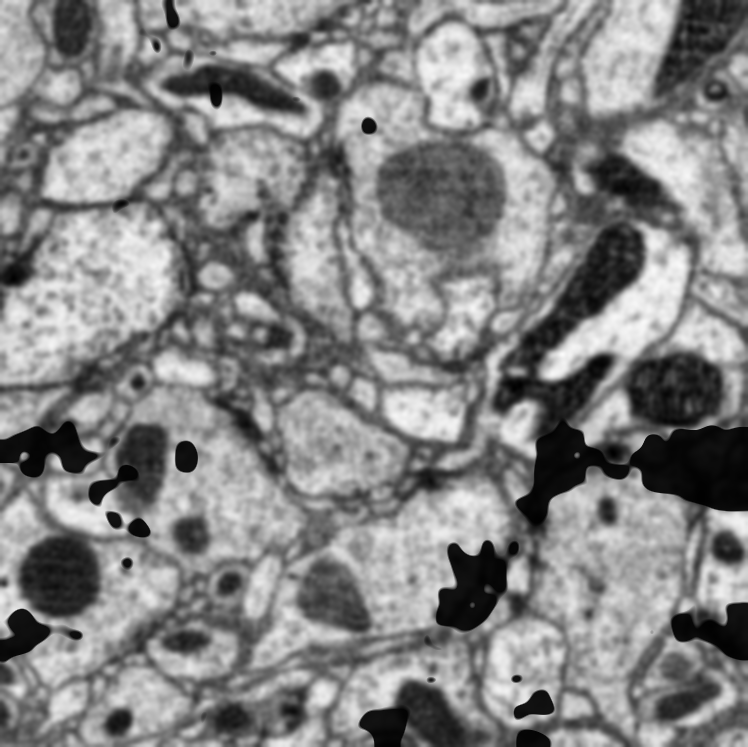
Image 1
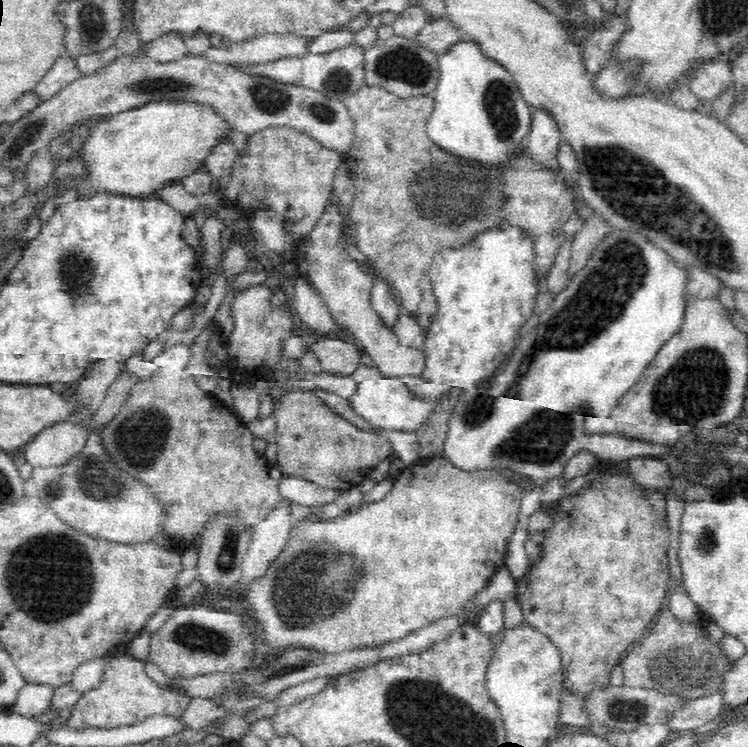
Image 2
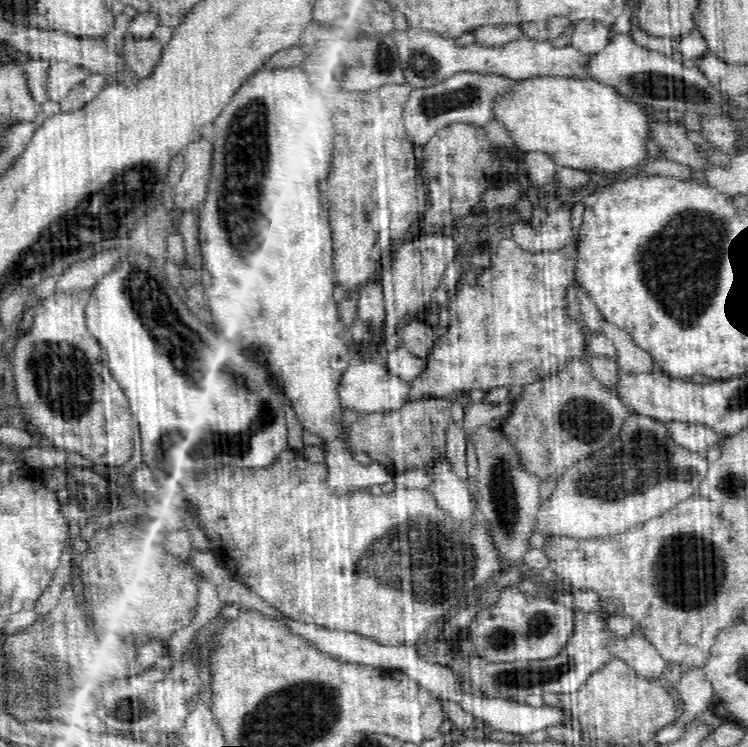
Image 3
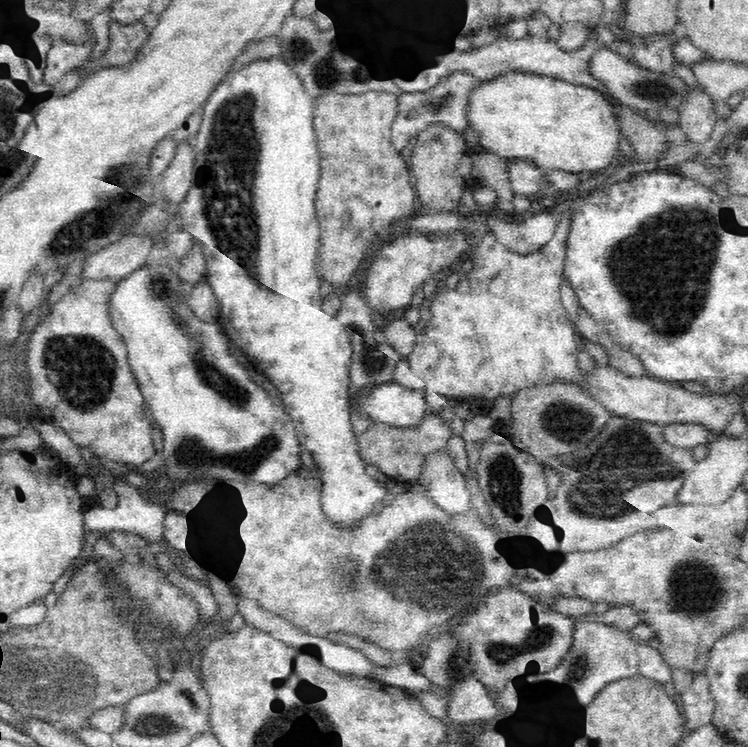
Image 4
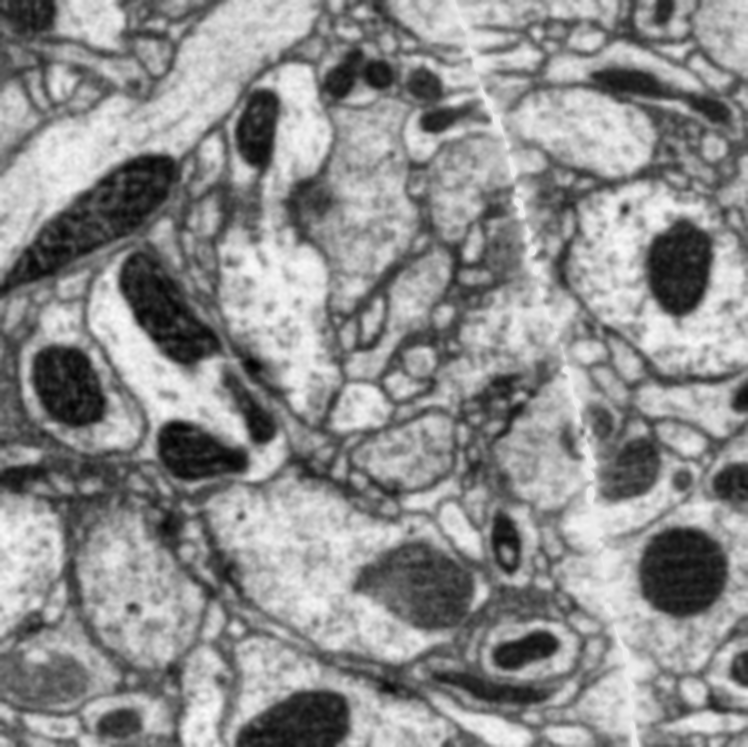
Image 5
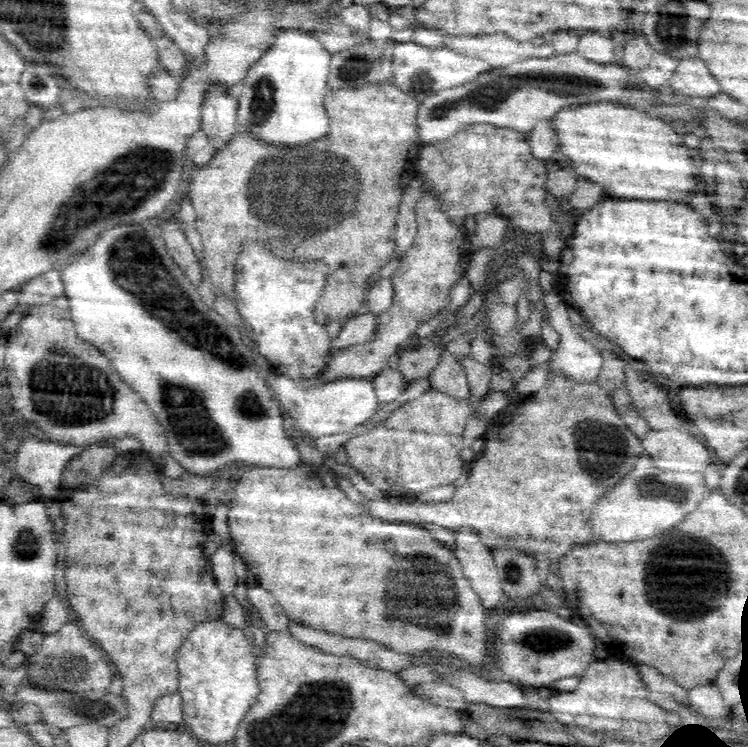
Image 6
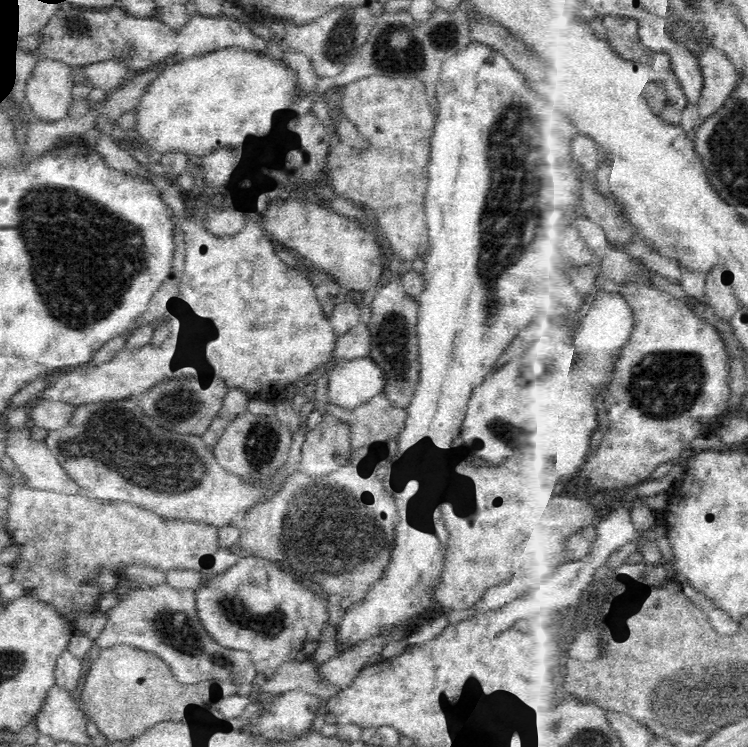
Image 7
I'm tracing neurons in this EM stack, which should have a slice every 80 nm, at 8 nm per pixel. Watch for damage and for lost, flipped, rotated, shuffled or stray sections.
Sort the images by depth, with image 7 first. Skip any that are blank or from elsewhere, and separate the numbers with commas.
7, 4, 3, 5, 2, 6, 1

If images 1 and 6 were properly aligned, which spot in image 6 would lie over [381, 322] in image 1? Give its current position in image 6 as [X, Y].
[366, 322]

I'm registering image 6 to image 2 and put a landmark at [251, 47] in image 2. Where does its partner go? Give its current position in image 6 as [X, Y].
[508, 46]

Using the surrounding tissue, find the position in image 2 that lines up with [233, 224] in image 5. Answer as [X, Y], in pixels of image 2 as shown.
[528, 217]

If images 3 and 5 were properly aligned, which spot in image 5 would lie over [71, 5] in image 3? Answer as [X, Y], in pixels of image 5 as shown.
[77, 4]

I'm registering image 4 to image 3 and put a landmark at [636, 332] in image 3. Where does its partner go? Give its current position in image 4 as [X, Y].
[621, 335]

